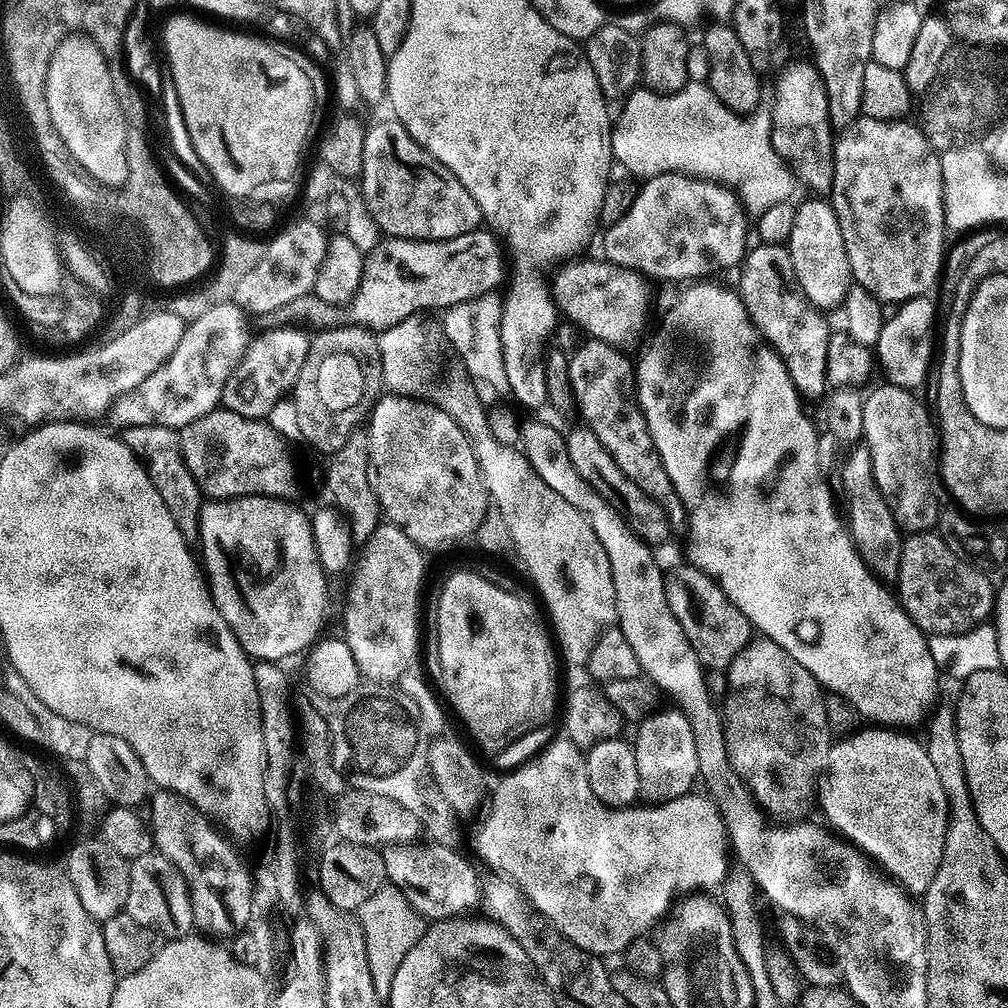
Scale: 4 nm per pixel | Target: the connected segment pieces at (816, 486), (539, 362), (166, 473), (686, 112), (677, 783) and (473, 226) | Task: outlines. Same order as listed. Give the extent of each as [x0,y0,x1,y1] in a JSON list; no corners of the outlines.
[[634,278,938,730],[502,280,558,408],[122,426,202,538],[612,83,798,214],[634,706,700,802],[358,119,482,240]]

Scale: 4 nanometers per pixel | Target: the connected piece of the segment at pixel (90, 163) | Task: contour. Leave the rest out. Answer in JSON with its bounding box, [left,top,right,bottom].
[45,38,128,189]

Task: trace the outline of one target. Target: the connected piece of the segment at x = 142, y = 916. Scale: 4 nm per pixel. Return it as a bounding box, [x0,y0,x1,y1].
[124,850,197,938]

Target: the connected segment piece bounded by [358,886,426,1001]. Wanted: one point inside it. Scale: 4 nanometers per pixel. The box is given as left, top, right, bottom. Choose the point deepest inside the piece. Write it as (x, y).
(391, 927)

